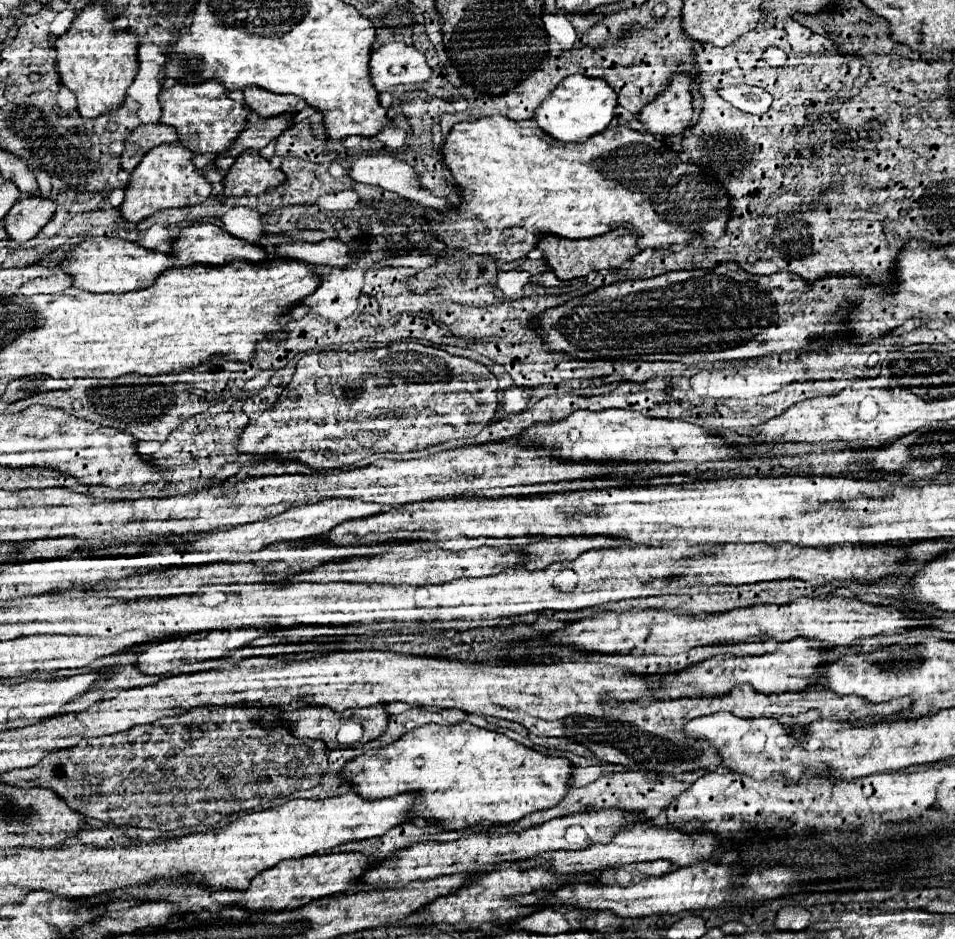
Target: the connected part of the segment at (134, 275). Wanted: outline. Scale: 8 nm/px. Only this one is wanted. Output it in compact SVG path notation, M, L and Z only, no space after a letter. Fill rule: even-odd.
M93 238L77 244L65 258L65 272L73 276L73 286L89 292L133 292L151 286L167 268L173 268L175 258L167 252L153 252L135 242L119 238Z

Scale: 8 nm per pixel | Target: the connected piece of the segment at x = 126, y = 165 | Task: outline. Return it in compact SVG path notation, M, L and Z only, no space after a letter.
M141 124L137 126L125 142L125 150L121 154L121 168L133 172L139 160L155 146L177 142L177 132L167 124Z

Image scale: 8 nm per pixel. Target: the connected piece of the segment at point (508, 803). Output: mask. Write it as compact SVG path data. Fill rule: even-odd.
M461 722L455 726L425 724L417 730L411 730L391 746L379 752L367 752L347 762L347 766L343 768L343 776L363 798L385 798L395 796L399 792L415 790L419 792L419 798L415 802L413 818L423 816L425 820L437 820L447 830L459 830L483 822L509 824L521 820L527 814L557 806L557 802L561 802L569 792L573 768L575 766L567 758L545 756L533 748L527 748L507 738L501 732Z

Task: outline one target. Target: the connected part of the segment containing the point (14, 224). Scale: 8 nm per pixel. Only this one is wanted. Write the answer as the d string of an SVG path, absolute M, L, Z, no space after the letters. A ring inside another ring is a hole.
M23 196L5 216L3 226L9 240L23 244L37 236L37 232L51 220L55 204L39 196Z

